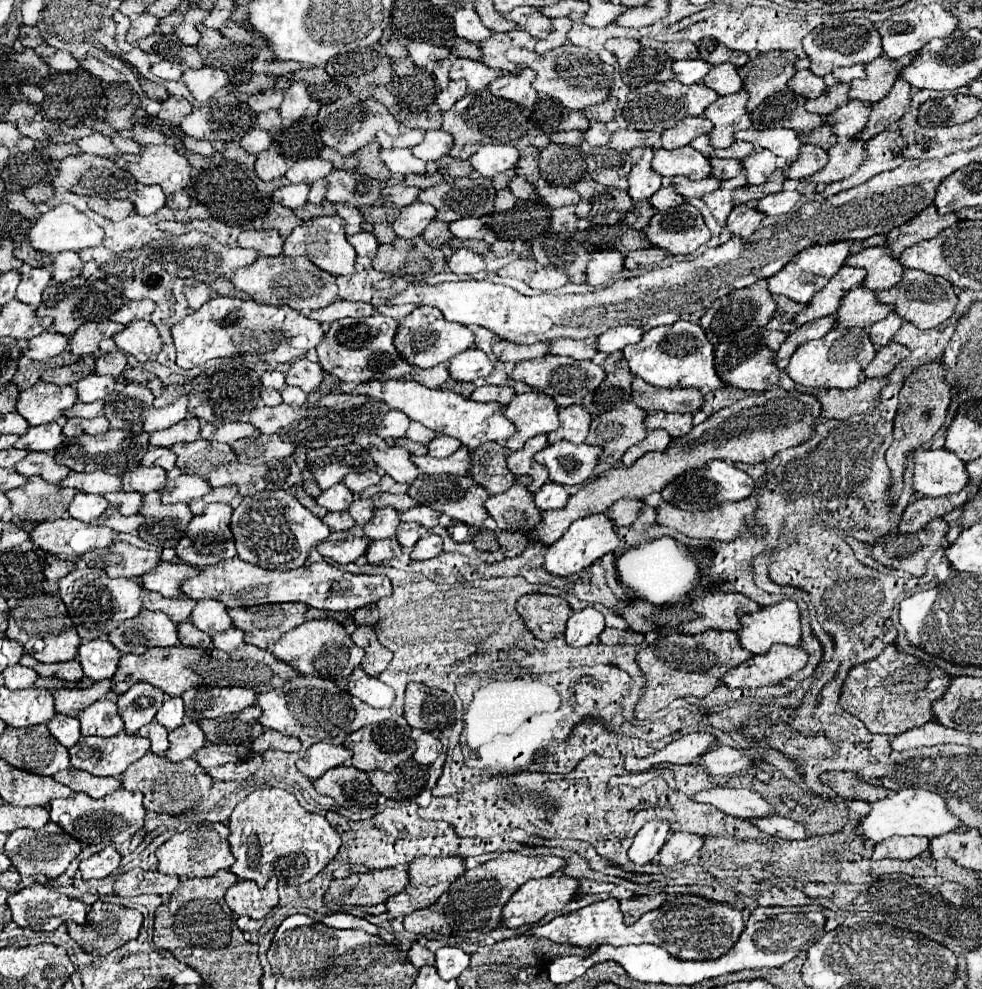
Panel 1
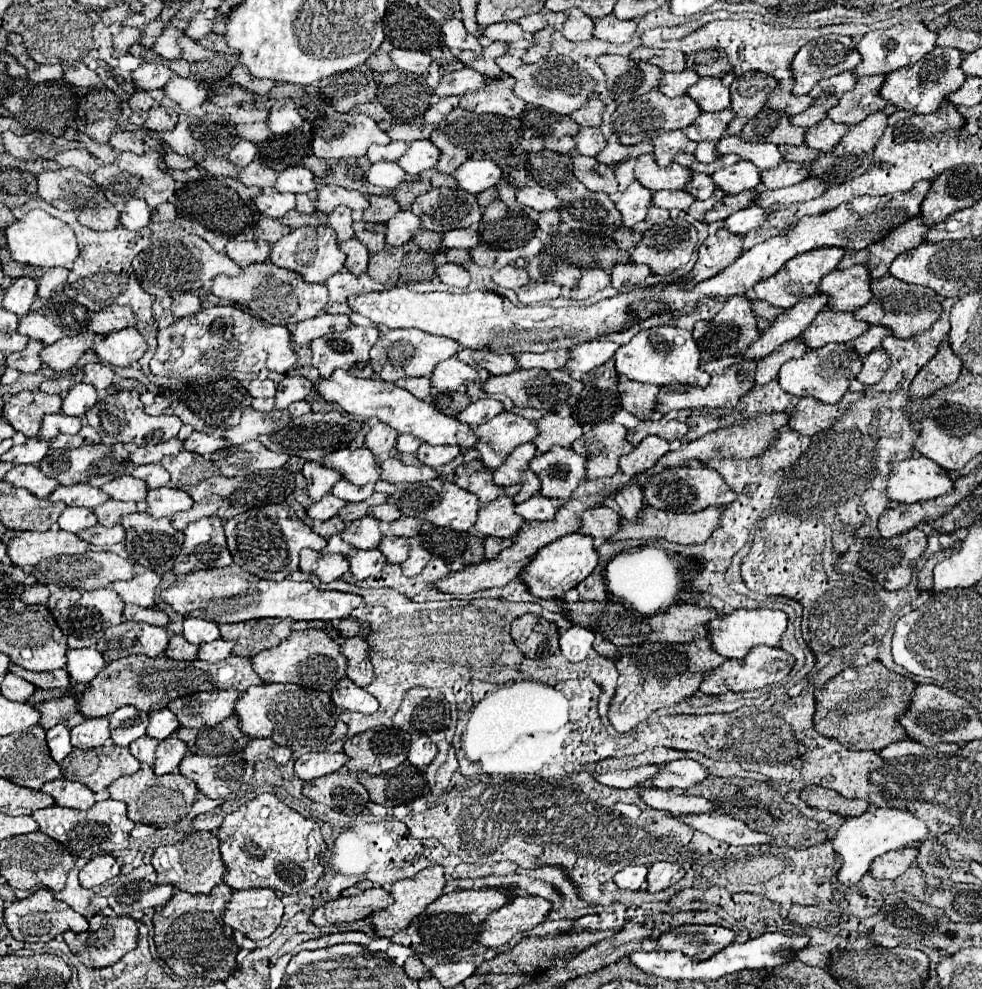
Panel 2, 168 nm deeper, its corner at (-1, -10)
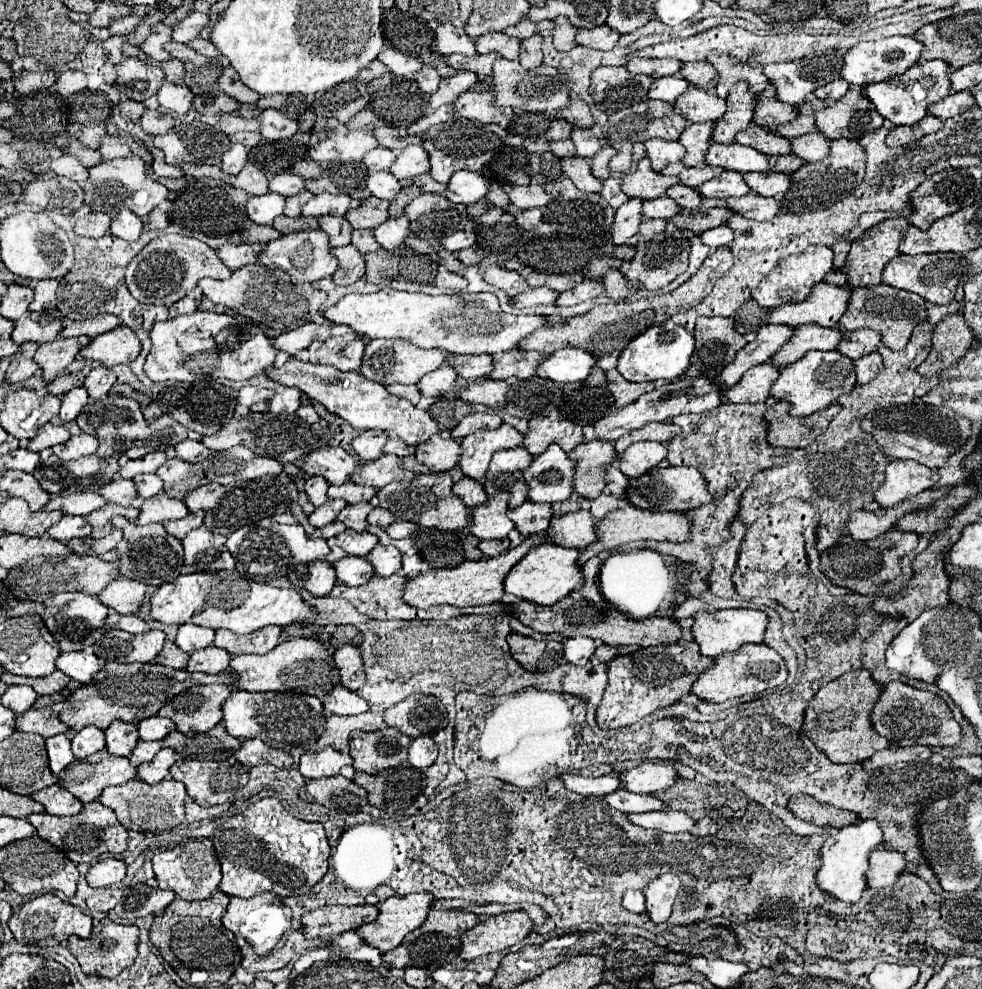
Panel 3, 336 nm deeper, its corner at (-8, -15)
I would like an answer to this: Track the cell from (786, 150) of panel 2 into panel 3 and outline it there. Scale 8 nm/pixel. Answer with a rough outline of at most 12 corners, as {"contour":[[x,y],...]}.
{"contour":[[795,153],[779,157],[771,155],[771,171],[795,173],[805,165]]}

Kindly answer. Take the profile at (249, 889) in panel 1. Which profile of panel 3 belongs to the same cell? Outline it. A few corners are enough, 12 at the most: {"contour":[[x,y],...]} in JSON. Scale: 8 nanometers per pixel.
{"contour":[[275,893],[231,897],[223,927],[265,955],[291,927]]}

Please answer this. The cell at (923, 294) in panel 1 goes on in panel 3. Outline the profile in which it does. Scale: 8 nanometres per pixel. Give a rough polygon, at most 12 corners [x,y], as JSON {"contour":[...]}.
{"contour":[[885,283],[853,289],[839,327],[909,343],[927,301]]}

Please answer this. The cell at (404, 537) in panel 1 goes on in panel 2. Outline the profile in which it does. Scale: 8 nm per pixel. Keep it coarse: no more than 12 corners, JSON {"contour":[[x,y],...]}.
{"contour":[[384,536],[378,550],[386,564],[408,558],[408,540]]}

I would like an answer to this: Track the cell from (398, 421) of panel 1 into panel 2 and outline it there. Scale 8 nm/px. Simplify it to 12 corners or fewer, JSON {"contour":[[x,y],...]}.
{"contour":[[378,422],[366,434],[366,448],[388,454],[398,432]]}

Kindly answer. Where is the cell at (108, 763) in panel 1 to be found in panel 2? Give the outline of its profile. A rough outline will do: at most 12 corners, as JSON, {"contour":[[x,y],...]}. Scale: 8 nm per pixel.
{"contour":[[120,746],[74,748],[60,764],[64,780],[92,792],[140,770]]}

